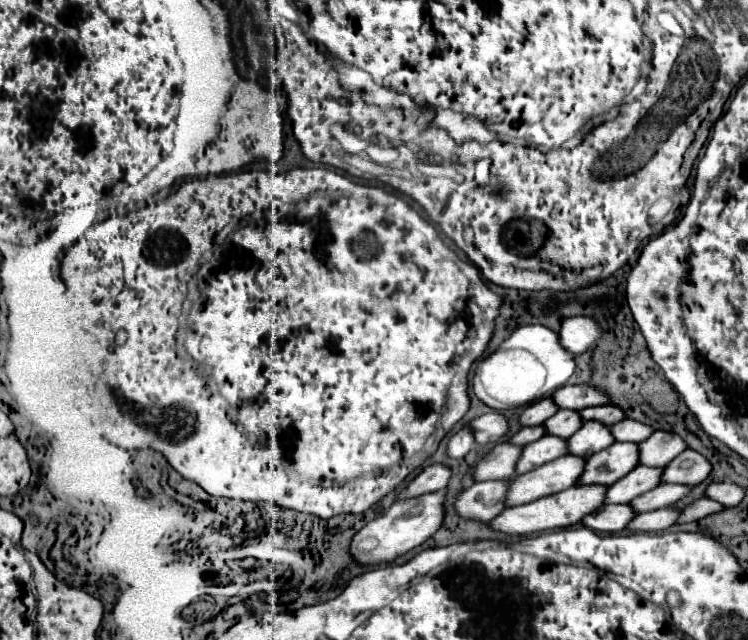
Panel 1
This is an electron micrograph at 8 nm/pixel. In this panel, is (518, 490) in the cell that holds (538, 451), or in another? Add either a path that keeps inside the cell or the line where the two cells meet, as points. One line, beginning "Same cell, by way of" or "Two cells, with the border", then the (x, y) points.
Two cells, with the border (516, 475), (530, 472), (539, 466), (543, 466), (543, 464), (547, 464), (547, 462), (551, 462), (551, 460), (556, 460), (559, 456), (567, 454)

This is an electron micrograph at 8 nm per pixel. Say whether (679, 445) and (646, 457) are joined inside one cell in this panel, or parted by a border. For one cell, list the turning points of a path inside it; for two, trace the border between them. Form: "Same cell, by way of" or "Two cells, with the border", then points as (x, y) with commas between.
Same cell, by way of (662, 447)

